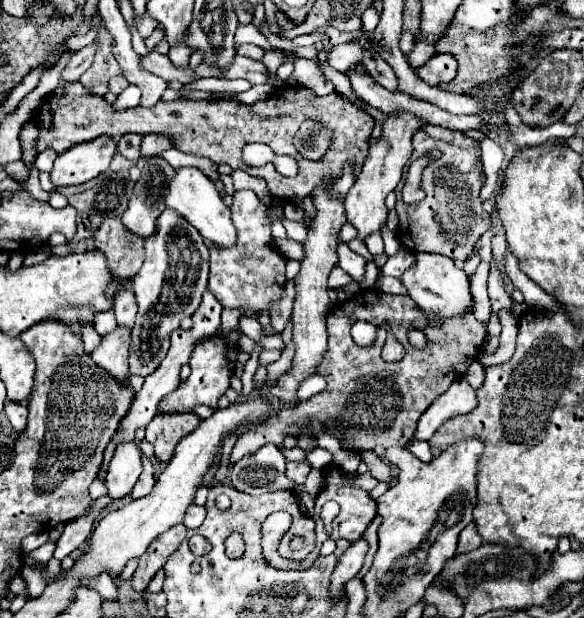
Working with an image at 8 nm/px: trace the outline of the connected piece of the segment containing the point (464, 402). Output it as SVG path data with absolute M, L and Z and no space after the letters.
M459 380L455 384L449 386L449 390L445 394L441 394L423 414L423 418L417 424L415 430L415 438L417 440L429 440L435 430L449 418L459 416L459 414L467 414L477 406L477 398L475 398L475 390L465 382Z

